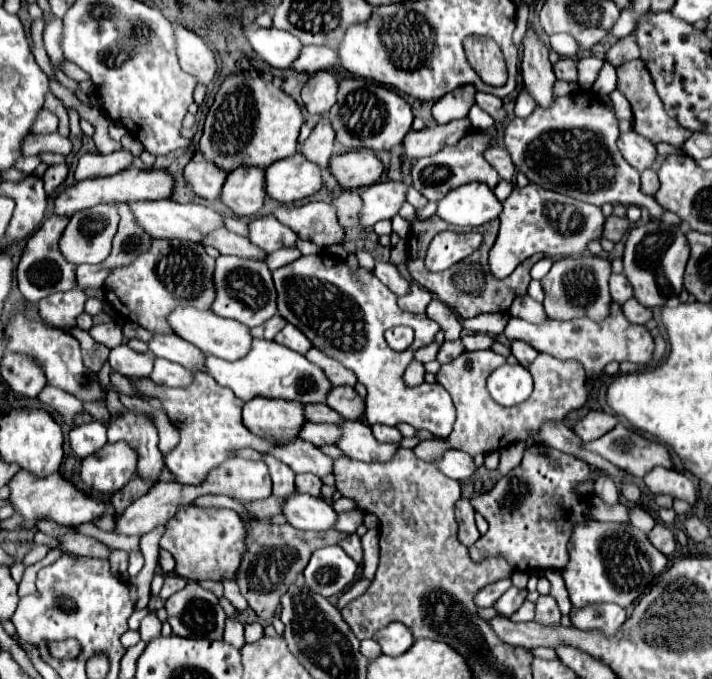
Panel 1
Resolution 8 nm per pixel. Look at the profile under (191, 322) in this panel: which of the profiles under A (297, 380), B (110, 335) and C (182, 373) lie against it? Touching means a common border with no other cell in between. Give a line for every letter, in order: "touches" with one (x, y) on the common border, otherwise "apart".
A: touches (227, 359)
B: apart
C: apart

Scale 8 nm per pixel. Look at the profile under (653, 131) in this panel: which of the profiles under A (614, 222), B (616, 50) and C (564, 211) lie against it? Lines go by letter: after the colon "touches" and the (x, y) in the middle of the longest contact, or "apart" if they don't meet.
A: apart
B: touches (628, 62)
C: apart

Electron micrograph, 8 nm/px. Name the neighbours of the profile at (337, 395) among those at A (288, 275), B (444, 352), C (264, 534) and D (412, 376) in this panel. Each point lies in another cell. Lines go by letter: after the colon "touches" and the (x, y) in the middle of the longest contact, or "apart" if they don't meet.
A: touches (364, 408)
B: apart
C: apart
D: apart

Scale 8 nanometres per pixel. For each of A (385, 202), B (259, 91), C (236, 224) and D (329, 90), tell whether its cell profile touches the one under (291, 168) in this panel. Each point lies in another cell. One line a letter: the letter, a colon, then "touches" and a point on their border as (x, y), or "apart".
A: apart
B: touches (282, 157)
C: apart
D: apart

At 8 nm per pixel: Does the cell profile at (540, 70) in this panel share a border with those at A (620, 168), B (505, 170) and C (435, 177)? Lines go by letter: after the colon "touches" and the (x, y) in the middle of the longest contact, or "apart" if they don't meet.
A: touches (550, 106)
B: apart
C: apart

